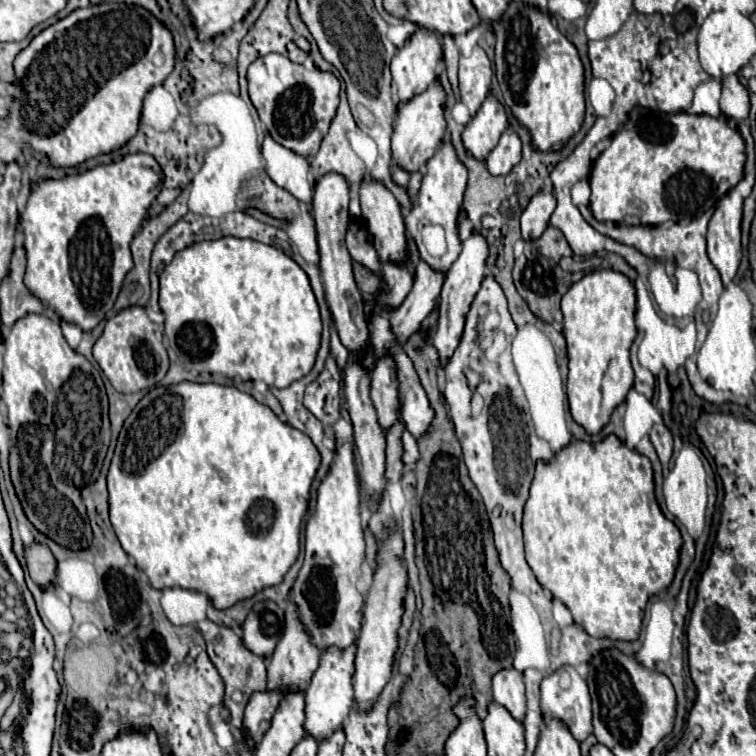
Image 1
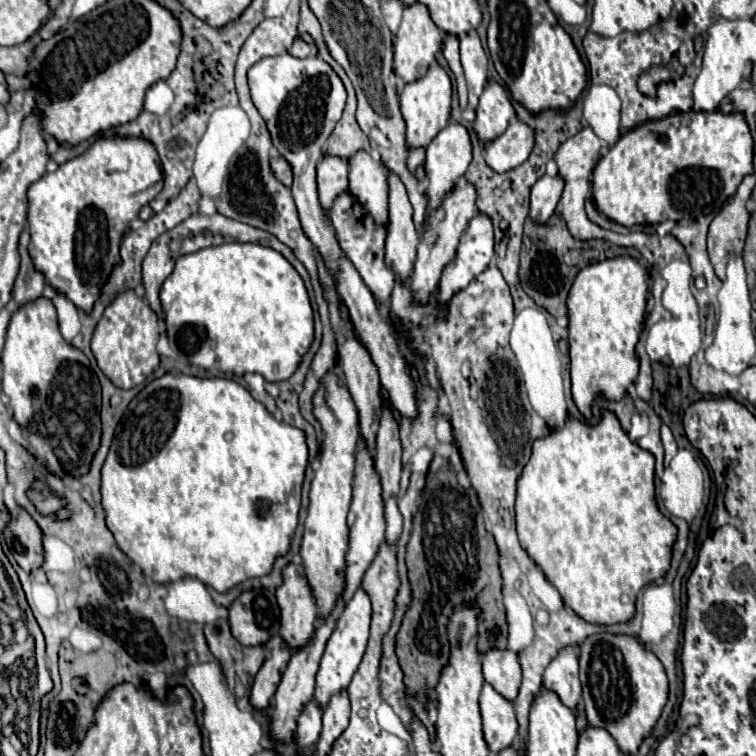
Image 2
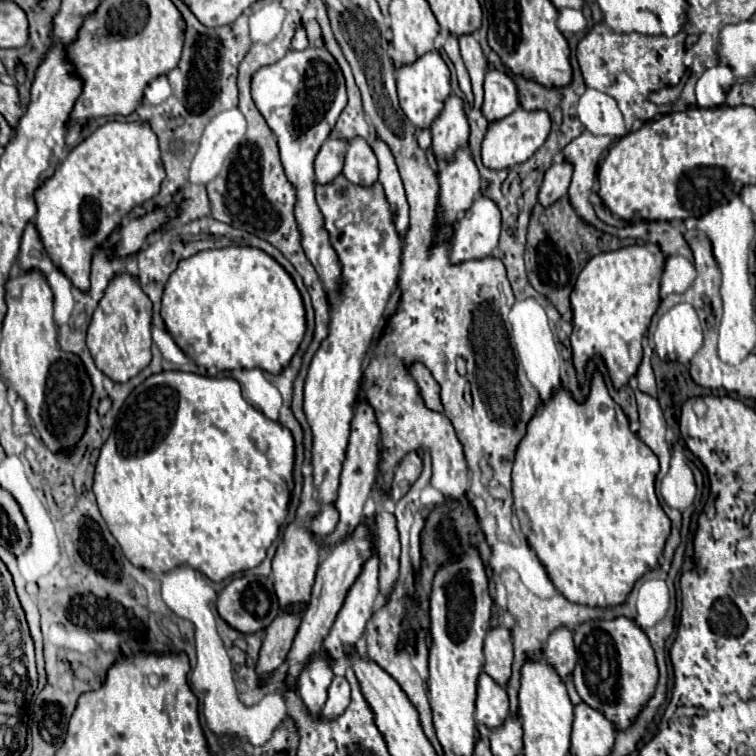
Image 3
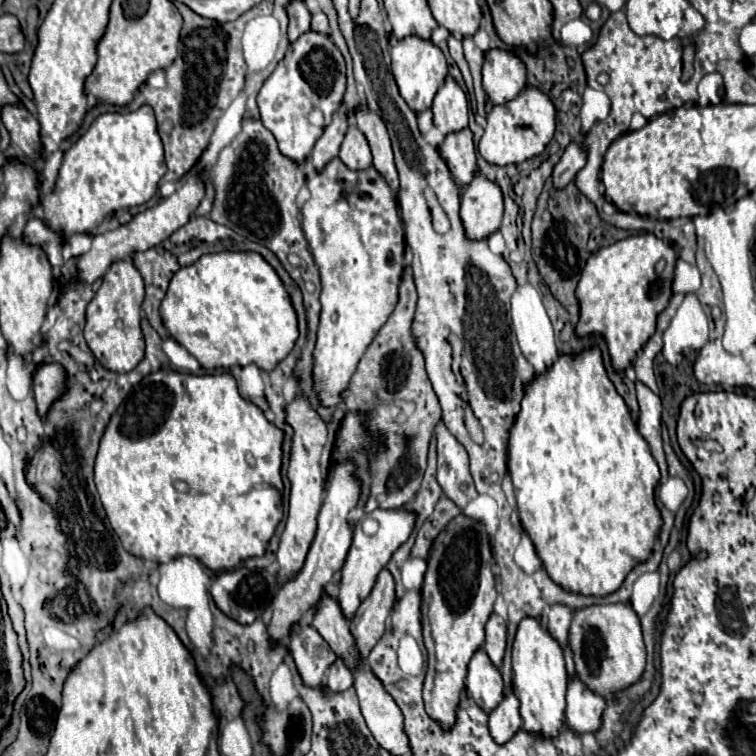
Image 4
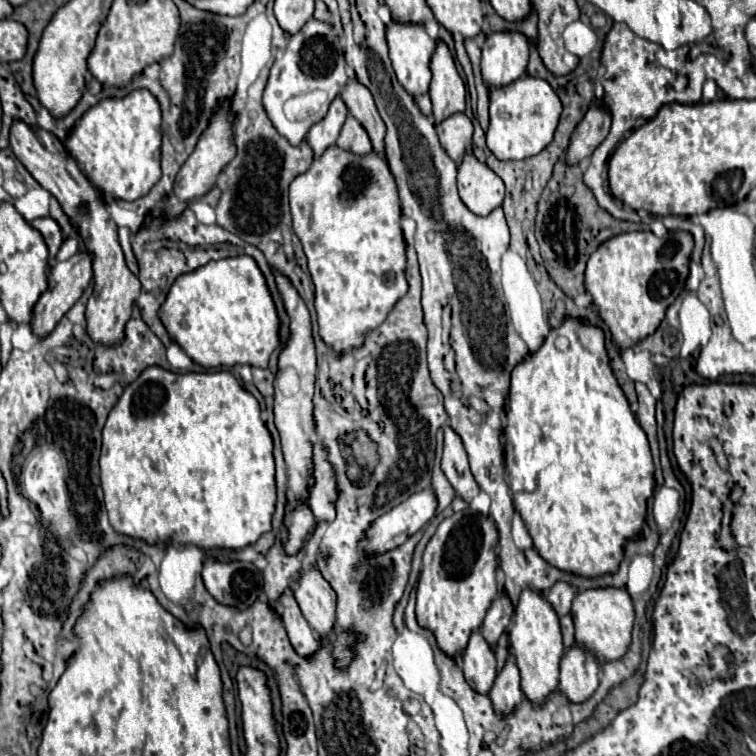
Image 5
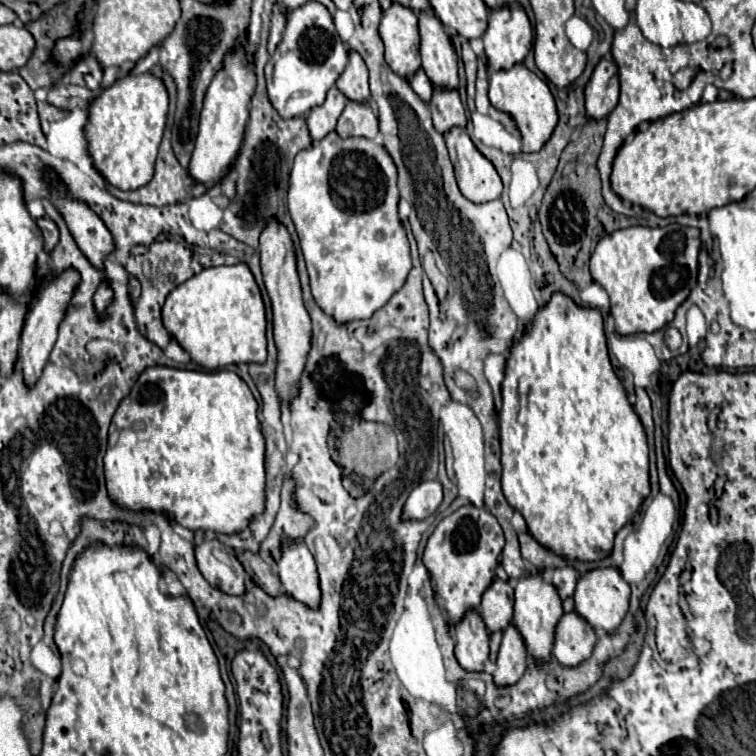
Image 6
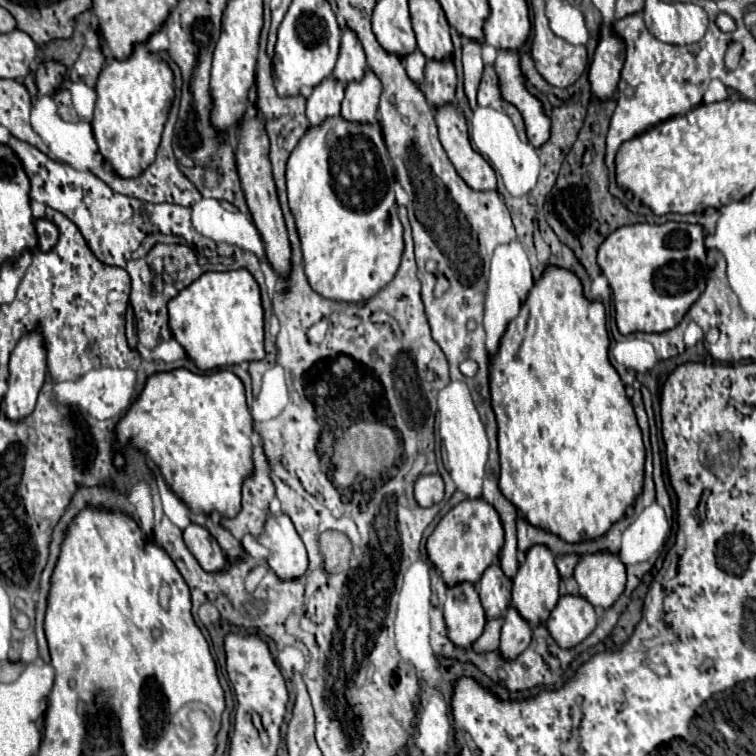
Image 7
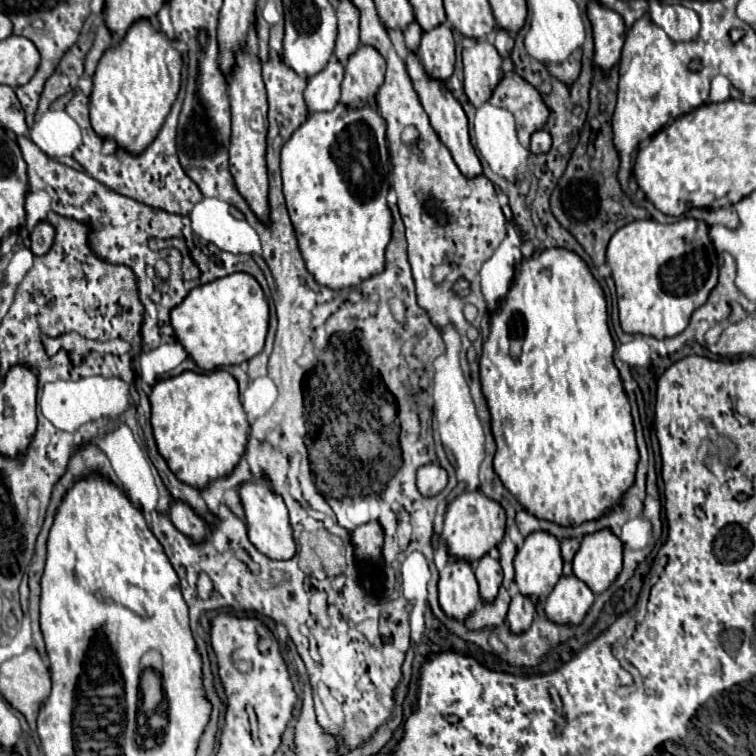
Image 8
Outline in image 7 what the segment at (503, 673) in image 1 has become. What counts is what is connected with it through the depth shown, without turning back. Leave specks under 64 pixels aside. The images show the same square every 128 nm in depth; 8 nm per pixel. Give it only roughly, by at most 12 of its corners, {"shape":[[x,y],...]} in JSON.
{"shape":[[498,564],[484,570],[478,582],[488,618],[510,606],[510,580]]}

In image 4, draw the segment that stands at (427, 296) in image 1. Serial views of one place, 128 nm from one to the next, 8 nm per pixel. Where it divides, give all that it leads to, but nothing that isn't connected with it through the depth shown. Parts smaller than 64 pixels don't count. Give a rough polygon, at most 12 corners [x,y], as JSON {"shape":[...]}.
{"shape":[[470,128],[446,134],[440,154],[456,182],[476,172]]}

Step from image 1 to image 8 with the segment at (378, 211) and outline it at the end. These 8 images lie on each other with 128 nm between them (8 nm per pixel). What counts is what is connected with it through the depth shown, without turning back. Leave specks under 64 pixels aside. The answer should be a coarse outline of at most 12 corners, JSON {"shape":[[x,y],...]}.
{"shape":[[360,44],[346,64],[342,102],[372,102],[386,62]]}

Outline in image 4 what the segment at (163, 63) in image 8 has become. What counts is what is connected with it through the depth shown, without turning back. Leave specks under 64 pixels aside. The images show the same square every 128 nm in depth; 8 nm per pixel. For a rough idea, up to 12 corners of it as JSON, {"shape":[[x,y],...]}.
{"shape":[[154,110],[100,114],[42,200],[60,234],[148,202],[166,174]]}

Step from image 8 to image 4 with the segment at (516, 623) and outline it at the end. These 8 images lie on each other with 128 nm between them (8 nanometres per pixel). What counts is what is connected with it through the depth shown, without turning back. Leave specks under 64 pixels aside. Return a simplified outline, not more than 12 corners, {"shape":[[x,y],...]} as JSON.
{"shape":[[504,690],[490,712],[490,734],[508,742],[522,726],[520,700]]}

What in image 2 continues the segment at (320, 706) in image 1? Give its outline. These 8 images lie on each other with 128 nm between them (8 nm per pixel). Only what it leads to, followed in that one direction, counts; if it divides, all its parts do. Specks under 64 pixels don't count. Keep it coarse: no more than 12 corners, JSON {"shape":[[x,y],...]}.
{"shape":[[358,588],[326,644],[314,698],[348,688],[368,642],[370,596]]}

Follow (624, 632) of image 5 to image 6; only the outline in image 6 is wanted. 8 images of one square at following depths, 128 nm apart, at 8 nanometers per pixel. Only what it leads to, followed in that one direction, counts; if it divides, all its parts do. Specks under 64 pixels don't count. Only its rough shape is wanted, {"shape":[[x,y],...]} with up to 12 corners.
{"shape":[[618,568],[580,574],[574,610],[612,632],[628,612]]}

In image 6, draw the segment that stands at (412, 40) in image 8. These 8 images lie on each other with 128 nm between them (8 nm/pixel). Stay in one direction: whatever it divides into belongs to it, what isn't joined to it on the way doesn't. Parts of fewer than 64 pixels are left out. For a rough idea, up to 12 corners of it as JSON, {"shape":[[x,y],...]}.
{"shape":[[422,68],[410,78],[410,86],[424,102],[432,96],[432,82]]}

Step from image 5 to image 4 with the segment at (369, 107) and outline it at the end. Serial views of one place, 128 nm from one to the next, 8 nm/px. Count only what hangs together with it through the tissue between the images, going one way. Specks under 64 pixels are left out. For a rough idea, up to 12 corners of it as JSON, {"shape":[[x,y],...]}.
{"shape":[[370,108],[354,120],[370,144],[374,168],[396,192],[394,156],[382,118]]}

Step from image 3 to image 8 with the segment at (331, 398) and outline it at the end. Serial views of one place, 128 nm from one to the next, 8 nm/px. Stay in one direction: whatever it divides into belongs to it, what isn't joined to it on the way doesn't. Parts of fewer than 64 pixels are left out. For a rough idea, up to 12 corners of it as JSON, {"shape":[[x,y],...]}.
{"shape":[[310,112],[282,148],[306,268],[334,290],[384,270],[386,120]]}

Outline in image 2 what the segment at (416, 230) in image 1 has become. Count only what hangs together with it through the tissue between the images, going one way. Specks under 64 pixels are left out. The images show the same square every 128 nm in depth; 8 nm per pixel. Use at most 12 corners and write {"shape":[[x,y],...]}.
{"shape":[[450,120],[426,150],[428,210],[472,160],[470,134]]}

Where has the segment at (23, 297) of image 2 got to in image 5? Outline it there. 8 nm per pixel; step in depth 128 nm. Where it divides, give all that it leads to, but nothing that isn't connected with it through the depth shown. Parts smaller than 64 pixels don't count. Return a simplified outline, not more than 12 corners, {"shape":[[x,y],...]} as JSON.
{"shape":[[36,218],[32,226],[44,236],[50,258],[62,246],[60,226],[52,218]]}

